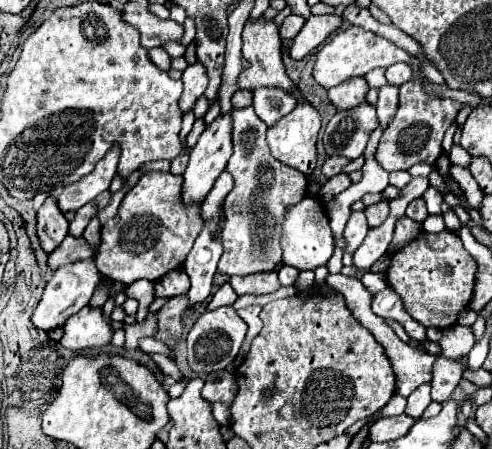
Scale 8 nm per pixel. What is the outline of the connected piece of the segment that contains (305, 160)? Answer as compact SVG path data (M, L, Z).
M297 99L295 109L289 115L281 117L279 123L275 123L275 125L271 125L267 129L267 143L269 143L271 155L275 159L279 159L281 163L299 169L305 175L311 175L311 171L317 165L317 149L315 149L315 143L317 143L319 127L321 127L321 119L319 119L317 109L311 107L309 103L303 103L301 99Z

